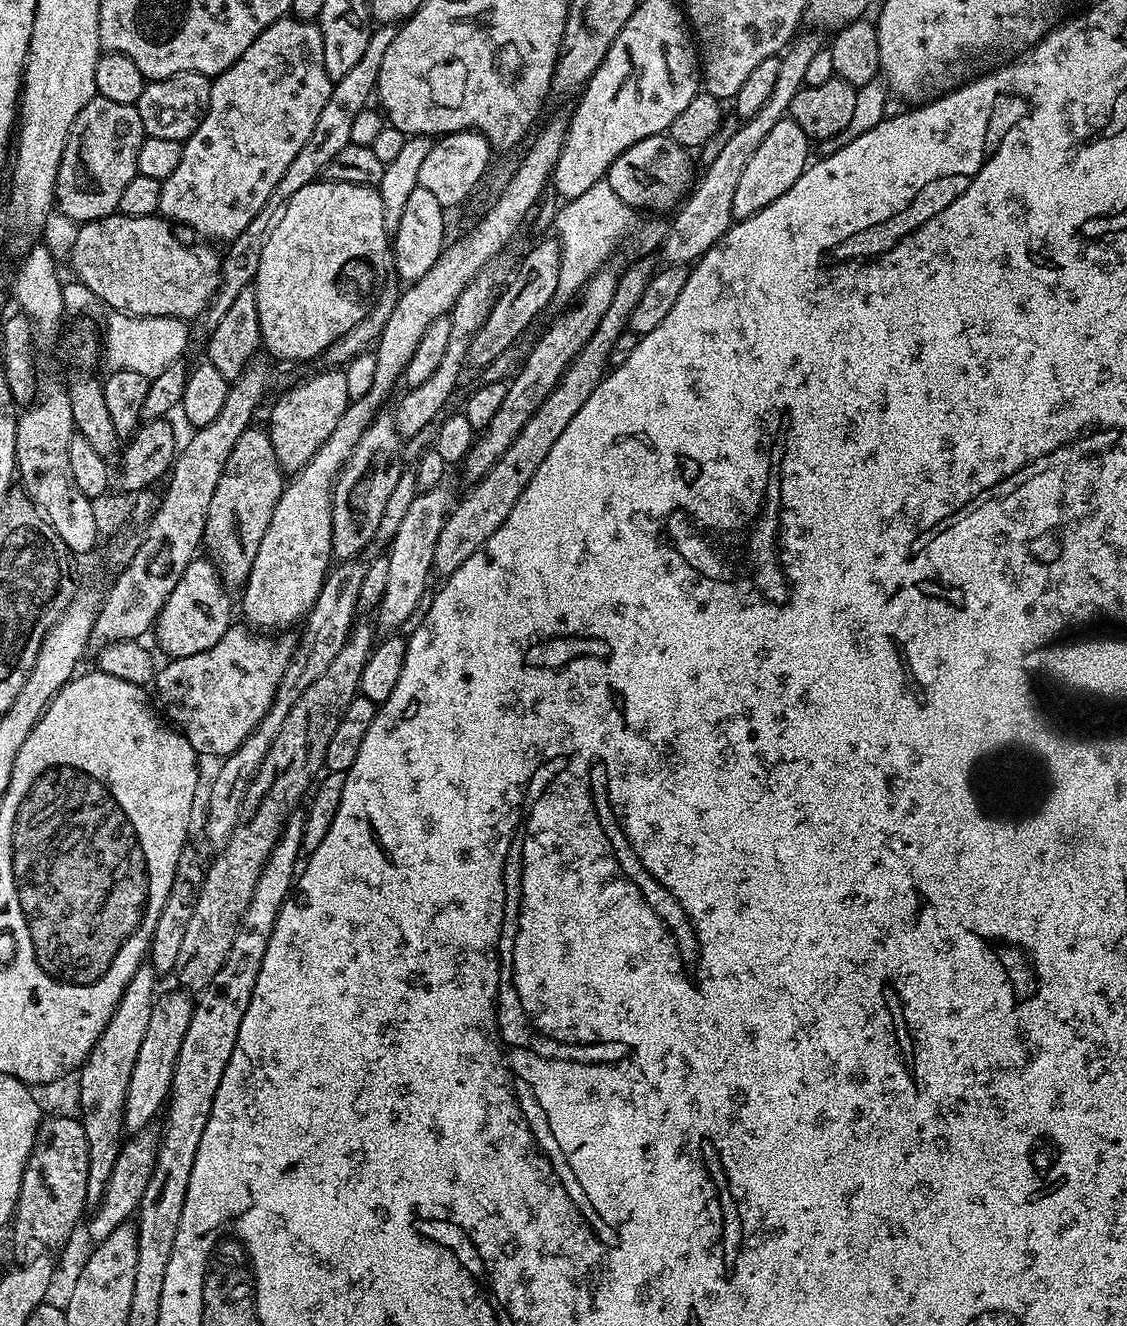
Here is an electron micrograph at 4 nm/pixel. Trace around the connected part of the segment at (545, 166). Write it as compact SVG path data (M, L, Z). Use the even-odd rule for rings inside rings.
M564 115L552 116L545 122L544 129L531 137L532 145L521 158L512 177L505 182L500 197L485 212L484 217L464 236L445 245L438 261L434 262L430 270L399 293L394 311L374 345L376 361L374 382L371 383L370 390L362 398L349 403L342 418L338 418L338 426L334 426L330 438L326 438L326 442L322 442L322 446L314 450L314 456L306 462L306 466L291 473L278 498L278 506L274 506L274 514L270 514L270 526L266 526L266 535L258 545L258 554L254 554L254 566L250 566L248 581L242 589L244 616L253 629L263 630L268 634L288 630L291 624L299 625L314 606L333 559L332 485L336 482L336 475L342 470L346 458L350 458L358 438L362 438L372 419L385 407L384 399L395 390L396 383L401 383L406 366L414 355L422 334L426 334L426 328L434 319L451 312L458 295L477 276L478 270L497 259L501 255L500 251L515 236L524 218L533 215L534 209L545 195L544 187L549 187L558 154L562 154L568 121L569 117Z

